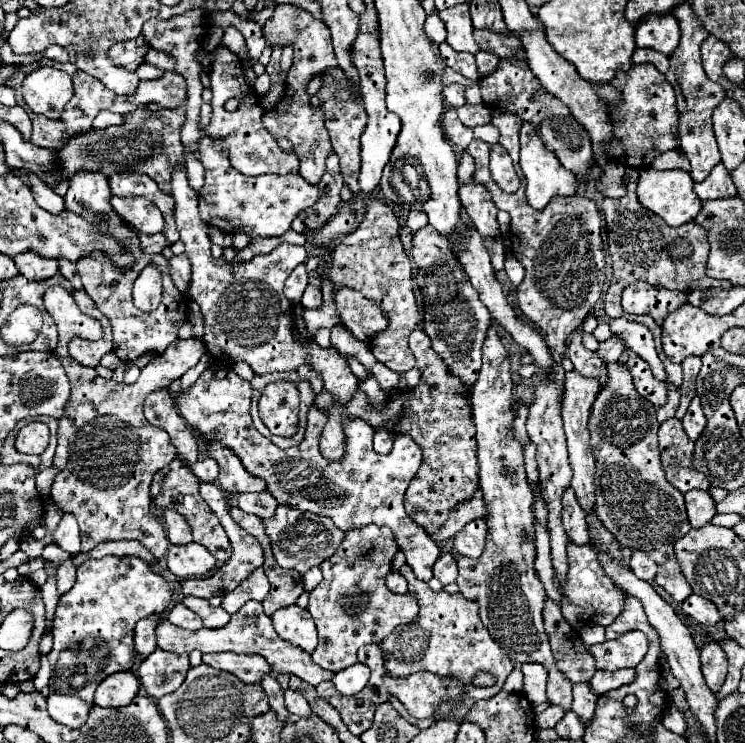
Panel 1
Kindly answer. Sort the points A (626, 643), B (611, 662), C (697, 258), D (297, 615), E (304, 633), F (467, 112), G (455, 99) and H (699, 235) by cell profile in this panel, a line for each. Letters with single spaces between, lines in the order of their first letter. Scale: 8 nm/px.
A B
C H
D E
F
G

